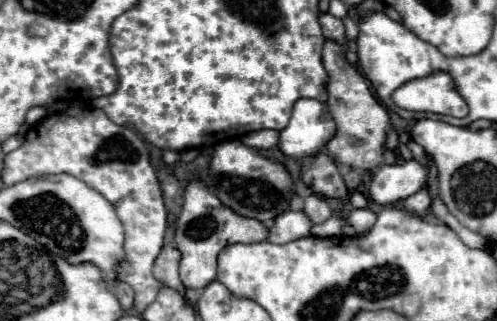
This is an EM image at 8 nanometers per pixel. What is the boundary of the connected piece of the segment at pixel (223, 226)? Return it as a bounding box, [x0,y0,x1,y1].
[174,182,268,290]

